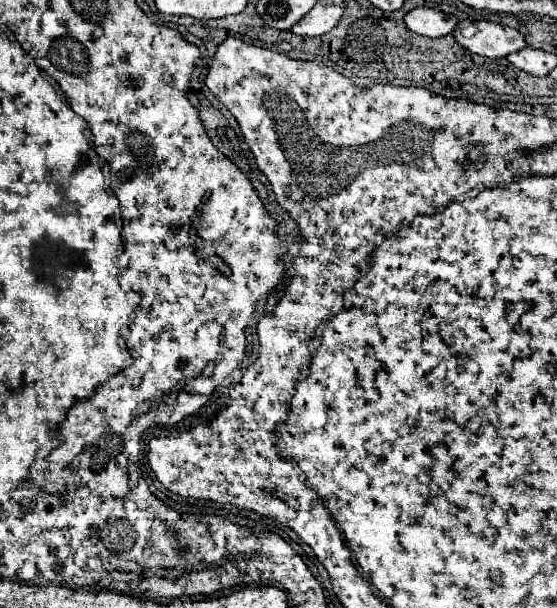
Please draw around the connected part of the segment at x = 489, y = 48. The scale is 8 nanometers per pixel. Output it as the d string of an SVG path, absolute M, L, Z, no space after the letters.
M462 20L454 28L452 36L466 50L486 56L486 58L504 58L510 52L518 52L526 48L524 36L510 26L502 26L496 22L472 22Z

